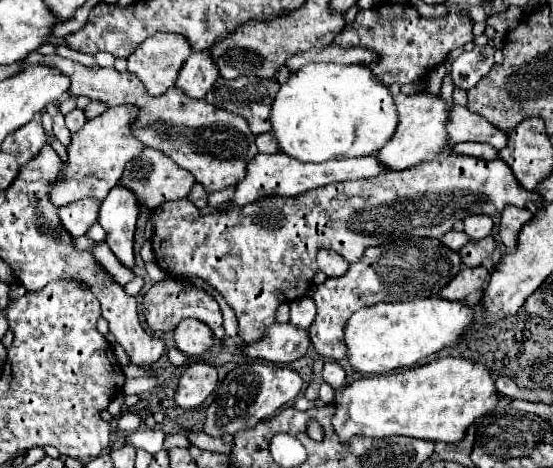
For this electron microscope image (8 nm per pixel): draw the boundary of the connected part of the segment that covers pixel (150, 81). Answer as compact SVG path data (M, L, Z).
M157 33L149 39L145 39L129 57L127 57L127 71L137 75L141 83L145 85L149 95L161 95L169 87L175 85L177 69L181 69L183 61L189 57L191 45L185 41L185 37L175 33Z

